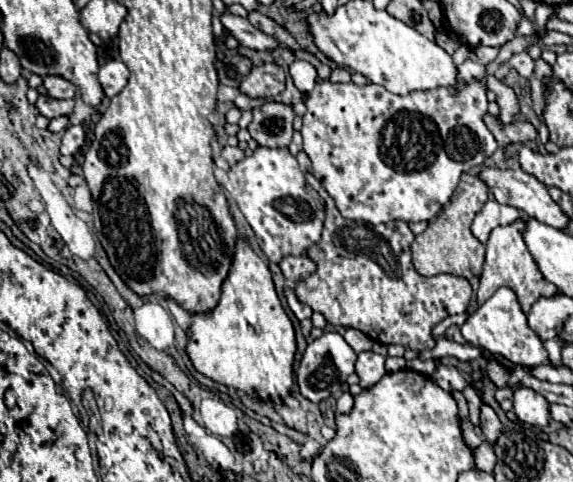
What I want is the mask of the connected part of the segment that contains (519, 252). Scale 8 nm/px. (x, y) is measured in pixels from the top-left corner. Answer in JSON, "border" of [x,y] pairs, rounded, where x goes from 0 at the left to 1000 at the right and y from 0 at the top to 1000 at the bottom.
{"border":[[[899,459],[892,467],[881,471],[867,471],[857,479],[857,492],[850,500],[850,529],[846,529],[846,546],[843,546],[843,566],[839,566],[839,587],[832,600],[832,629],[843,633],[871,595],[888,595],[899,604],[909,641],[920,649],[927,641],[927,633],[944,620],[944,616],[965,616],[972,612],[972,595],[958,591],[958,583],[951,583],[951,575],[944,575],[944,562],[937,558],[937,546],[930,541],[930,533],[923,529],[916,504],[913,504],[913,475],[916,475],[916,459]]]}

